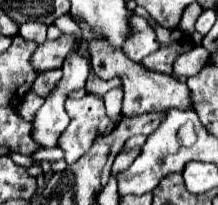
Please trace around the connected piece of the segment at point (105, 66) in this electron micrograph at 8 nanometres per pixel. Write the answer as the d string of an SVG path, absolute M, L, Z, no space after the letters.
M74 19L80 29L82 29L82 39L88 43L88 51L90 51L90 61L92 61L92 69L96 71L98 77L104 80L110 80L113 77L122 79L122 87L124 87L124 105L122 105L122 115L132 117L132 115L144 115L144 113L152 113L152 111L166 111L166 109L190 109L192 101L190 101L190 91L186 87L186 83L180 83L176 77L172 75L164 75L164 73L156 73L156 71L148 71L146 67L142 67L140 63L128 59L124 55L124 51L120 47L112 47L110 43L104 43L104 39L96 39L96 35L92 35L88 31L88 27L84 27L84 23L80 23L80 19Z

